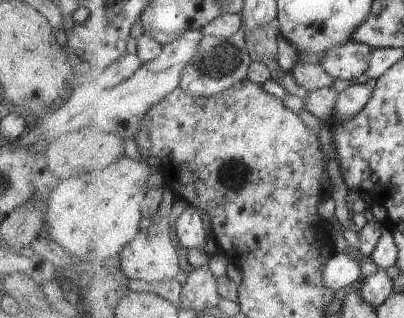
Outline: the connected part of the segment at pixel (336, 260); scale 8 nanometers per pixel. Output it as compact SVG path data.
M359 251L354 257L347 253L334 254L327 262L327 266L322 269L323 286L331 290L339 290L343 286L359 285L363 279L357 260L359 256L361 256Z

